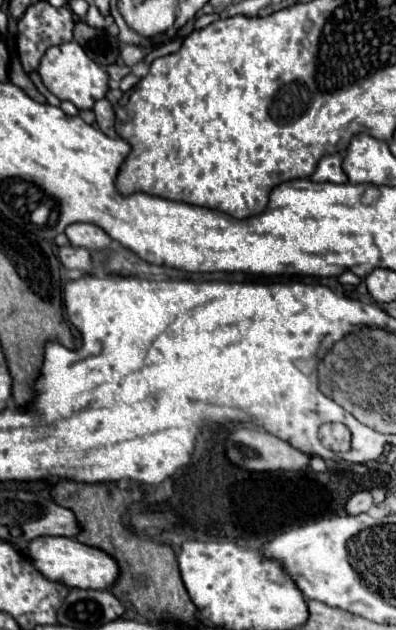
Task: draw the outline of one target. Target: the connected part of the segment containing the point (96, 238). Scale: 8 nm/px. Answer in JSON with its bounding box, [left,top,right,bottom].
[65,223,111,249]

